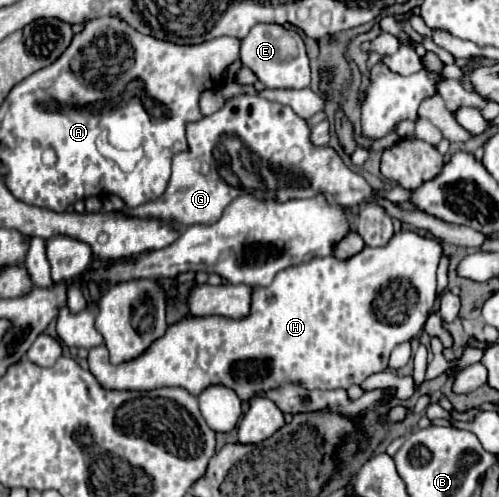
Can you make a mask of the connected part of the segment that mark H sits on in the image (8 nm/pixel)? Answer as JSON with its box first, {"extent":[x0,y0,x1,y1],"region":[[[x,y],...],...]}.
{"extent":[88,231,442,399],"region":[[[398,231],[394,233],[394,237],[390,239],[390,243],[386,247],[364,247],[358,255],[354,255],[352,259],[348,261],[338,261],[336,257],[318,257],[318,259],[312,259],[308,263],[302,263],[298,267],[290,267],[286,271],[280,271],[276,275],[276,279],[272,281],[270,287],[256,287],[254,289],[254,295],[252,295],[252,313],[250,317],[246,319],[228,319],[228,317],[192,317],[192,319],[186,319],[182,323],[176,323],[172,327],[168,327],[166,335],[158,341],[154,341],[148,351],[144,351],[138,359],[134,361],[128,361],[128,363],[122,363],[118,367],[114,367],[110,361],[108,361],[108,351],[104,345],[100,347],[94,347],[90,349],[88,353],[88,365],[90,365],[90,373],[98,379],[98,383],[102,383],[102,387],[106,389],[112,389],[112,391],[152,391],[152,389],[162,389],[162,387],[182,387],[186,391],[190,391],[192,395],[200,395],[208,385],[214,385],[214,383],[222,383],[230,389],[234,389],[238,393],[240,399],[250,399],[254,395],[264,395],[268,389],[274,389],[274,387],[280,387],[284,383],[300,383],[304,385],[306,389],[348,389],[350,385],[360,385],[366,377],[374,375],[374,373],[380,373],[380,371],[386,371],[388,369],[388,357],[392,353],[392,349],[404,341],[410,341],[416,333],[422,331],[432,307],[434,307],[434,301],[436,301],[436,265],[442,257],[442,245],[440,241],[436,239],[426,239],[426,237],[420,237],[412,231]]]}

